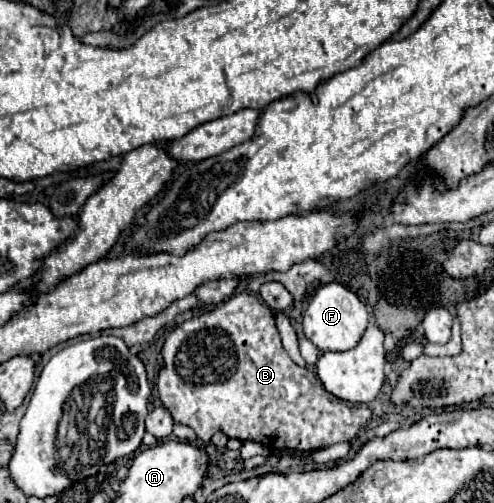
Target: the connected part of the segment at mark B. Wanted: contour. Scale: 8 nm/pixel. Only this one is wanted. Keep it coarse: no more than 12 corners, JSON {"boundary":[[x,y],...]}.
{"boundary":[[233,294],[167,336],[173,420],[311,452],[365,404],[325,390],[275,316]]}

